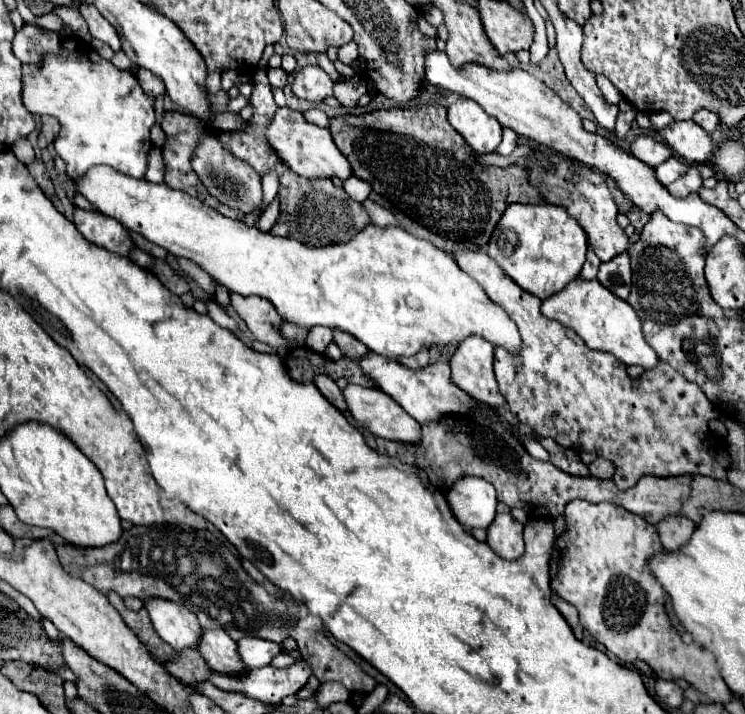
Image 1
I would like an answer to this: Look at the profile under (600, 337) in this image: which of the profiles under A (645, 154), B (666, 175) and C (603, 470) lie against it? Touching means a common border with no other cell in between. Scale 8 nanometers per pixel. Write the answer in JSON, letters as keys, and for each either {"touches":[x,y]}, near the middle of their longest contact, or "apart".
{"A":"apart","B":"apart","C":"apart"}

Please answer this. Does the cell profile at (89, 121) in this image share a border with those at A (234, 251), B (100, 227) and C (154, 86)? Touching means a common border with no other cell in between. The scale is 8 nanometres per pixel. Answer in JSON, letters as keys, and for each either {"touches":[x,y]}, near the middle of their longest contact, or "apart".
{"A":{"touches":[112,169]},"B":"apart","C":{"touches":[141,87]}}

